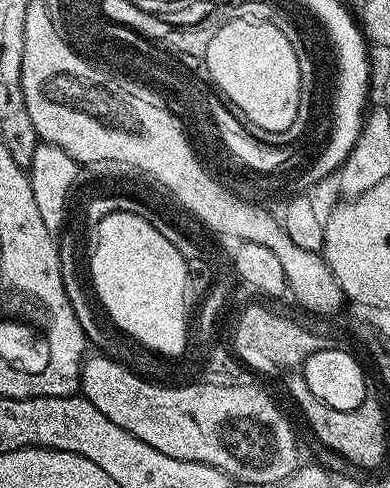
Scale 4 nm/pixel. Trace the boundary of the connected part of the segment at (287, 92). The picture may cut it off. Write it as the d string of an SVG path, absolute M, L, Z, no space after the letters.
M254 18L235 19L225 28L221 28L210 41L211 47L211 74L219 78L219 86L243 106L243 110L251 115L256 124L268 126L274 131L280 131L295 118L295 100L301 96L301 74L297 72L297 56L293 46L286 39L282 25L272 22L258 22Z

